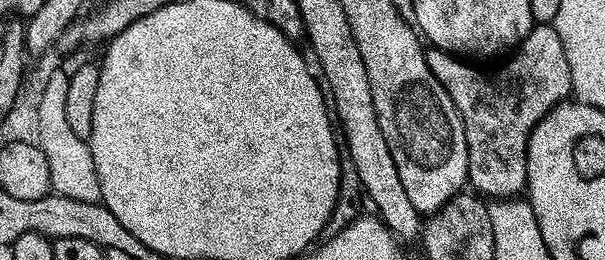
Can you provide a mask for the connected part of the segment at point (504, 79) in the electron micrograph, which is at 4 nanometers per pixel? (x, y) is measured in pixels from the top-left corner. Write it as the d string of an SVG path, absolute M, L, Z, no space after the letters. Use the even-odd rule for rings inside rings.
M554 26L532 27L511 57L504 67L486 75L470 67L475 65L448 51L427 51L431 72L457 105L463 122L469 153L467 177L470 186L475 186L472 188L480 196L491 201L514 199L526 192L529 137L536 125L573 91L569 57L565 57L565 45L561 45L561 37L557 37Z

